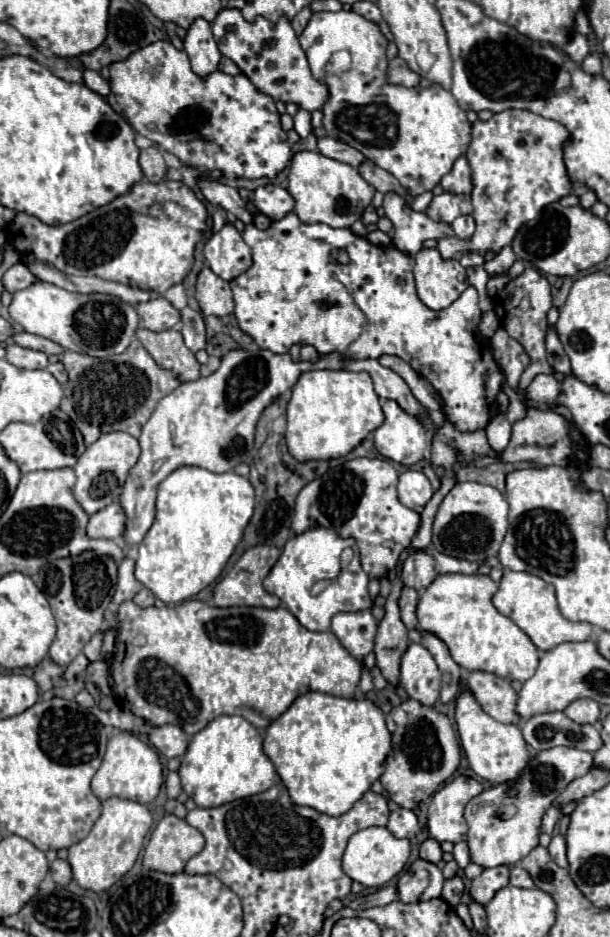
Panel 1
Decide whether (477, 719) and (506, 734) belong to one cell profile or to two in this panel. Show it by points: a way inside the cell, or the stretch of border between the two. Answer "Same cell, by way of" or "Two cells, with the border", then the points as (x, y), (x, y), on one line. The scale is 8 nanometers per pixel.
Same cell, by way of (491, 725)

